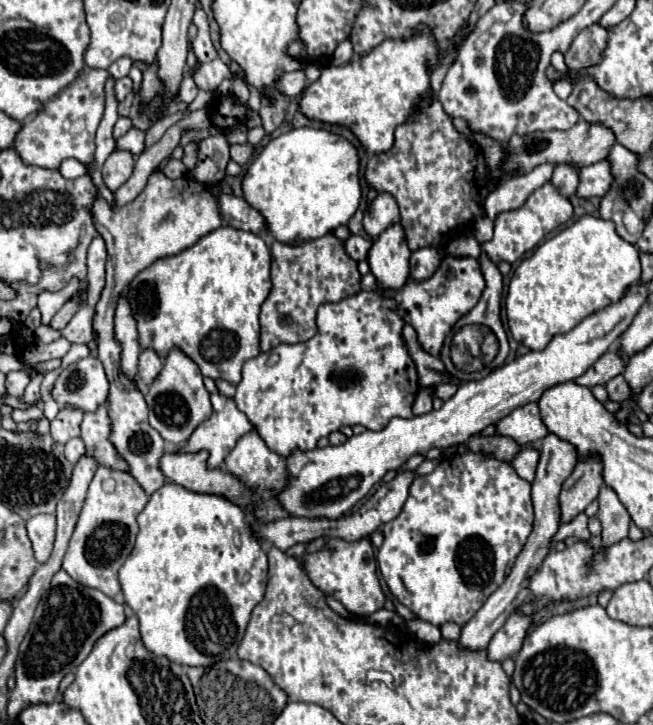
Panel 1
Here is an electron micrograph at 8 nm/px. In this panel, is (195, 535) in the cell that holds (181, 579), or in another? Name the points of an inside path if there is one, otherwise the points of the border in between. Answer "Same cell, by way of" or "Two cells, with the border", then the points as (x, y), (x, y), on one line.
Same cell, by way of (192, 561)

